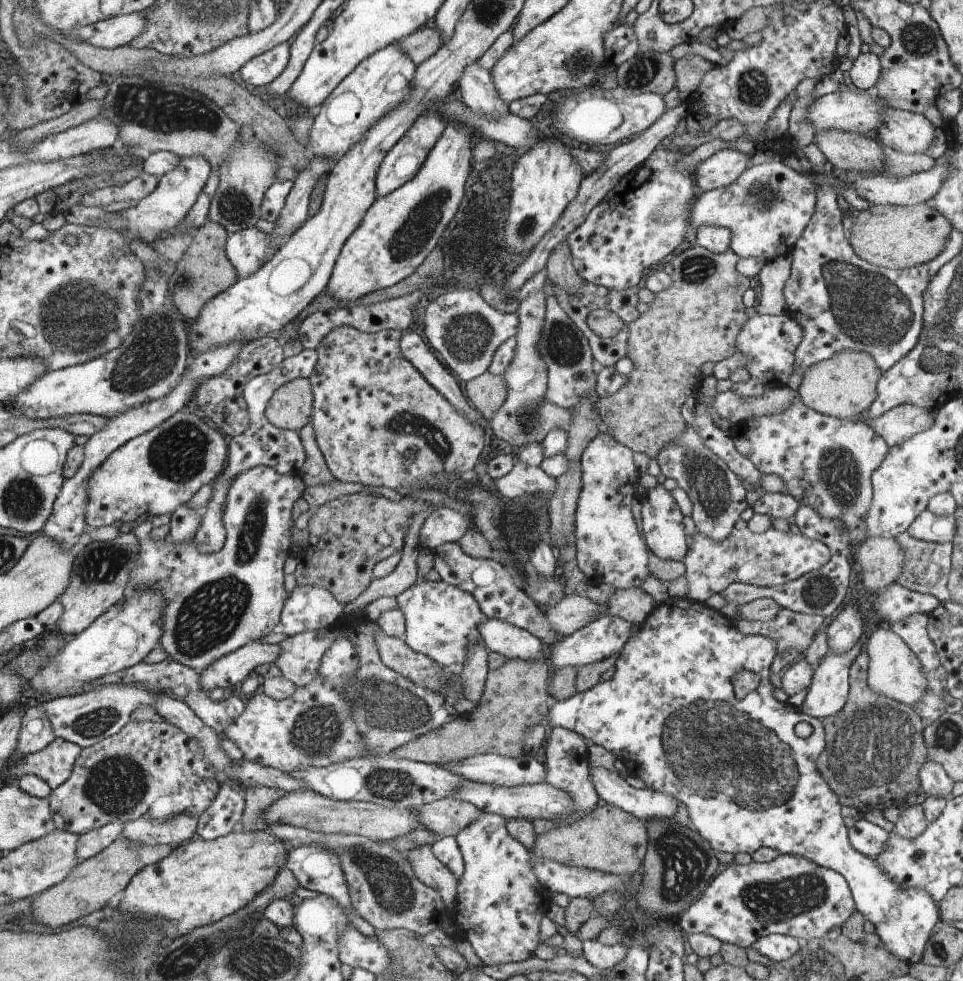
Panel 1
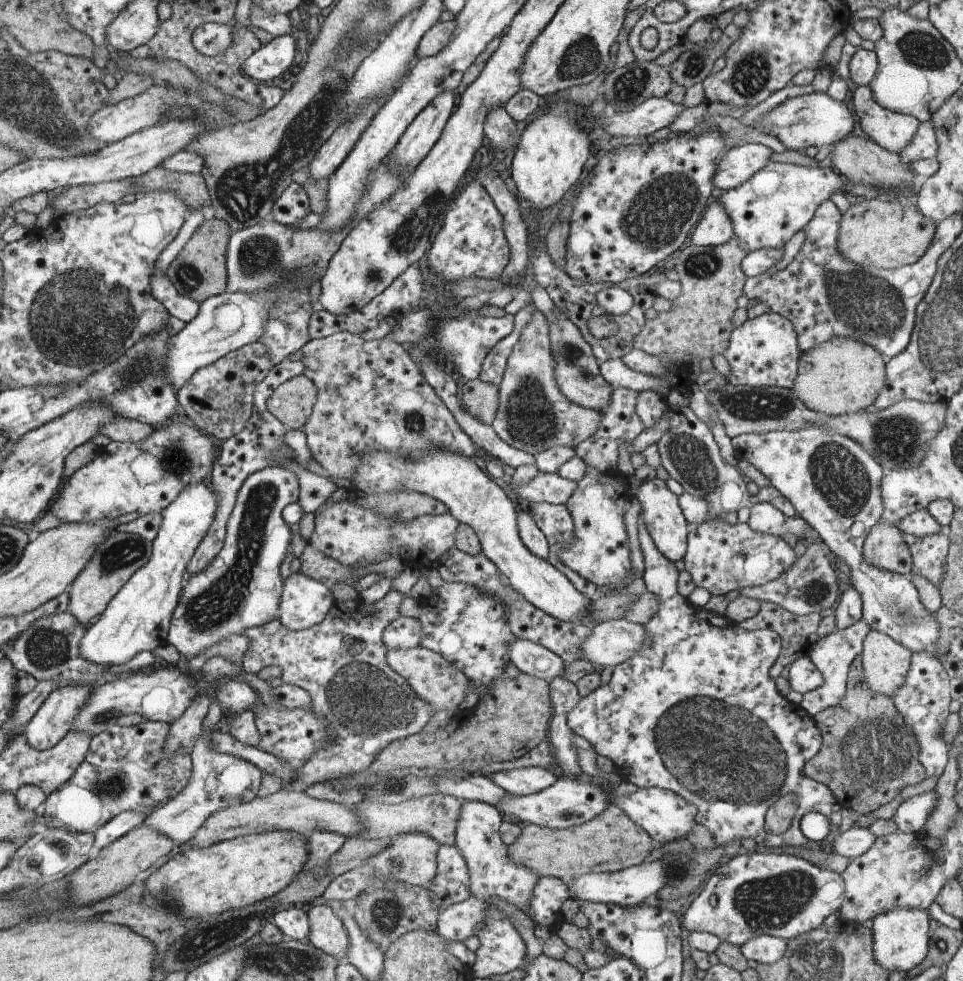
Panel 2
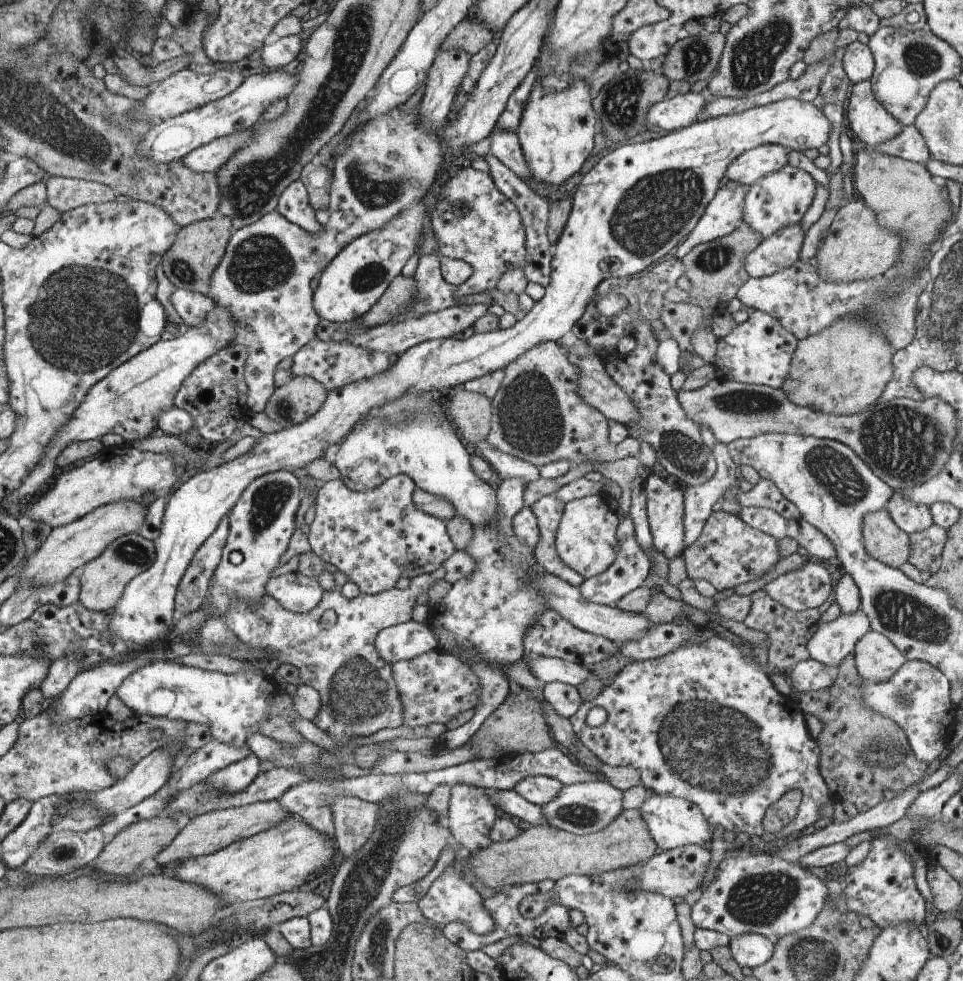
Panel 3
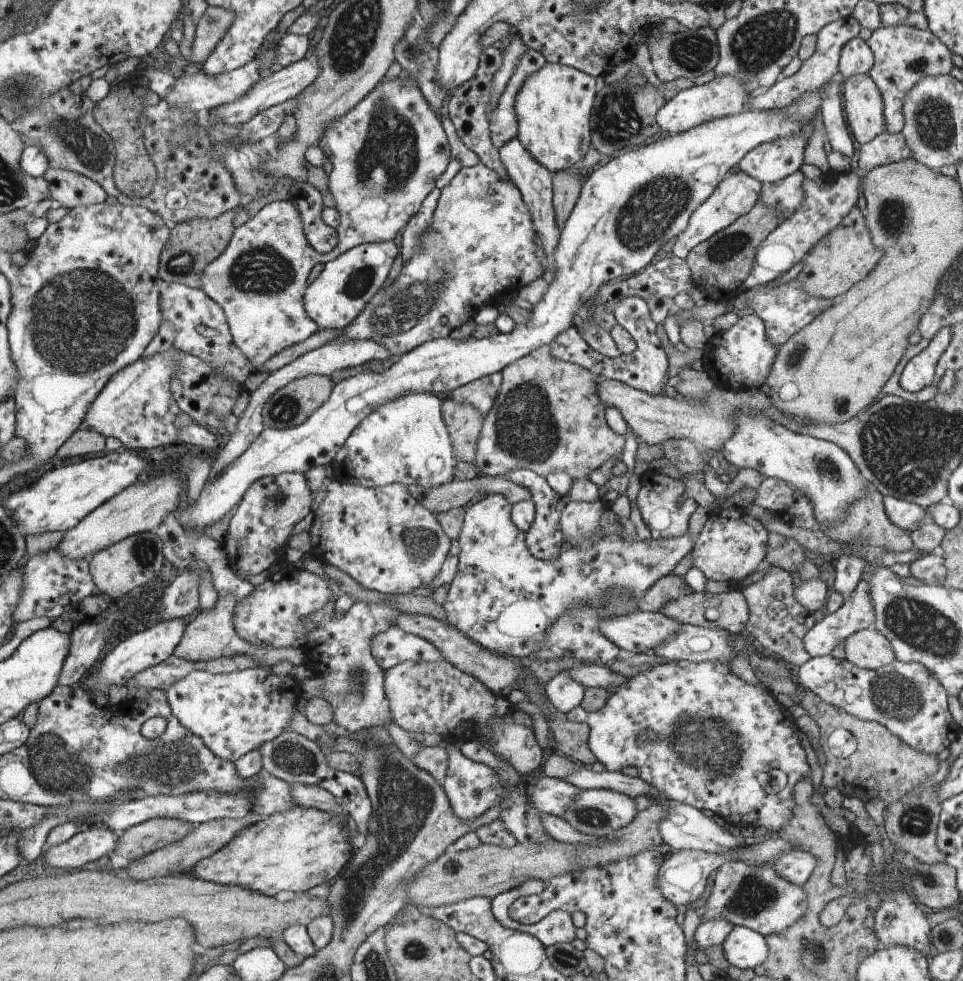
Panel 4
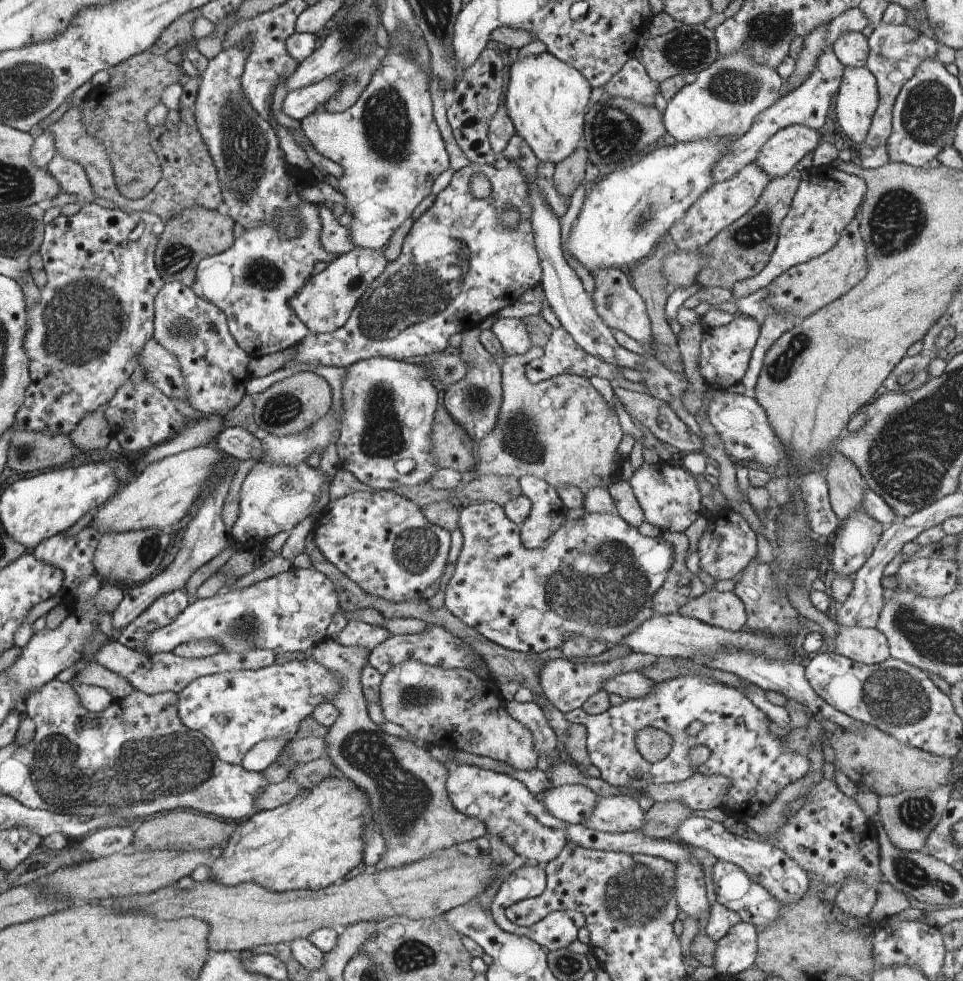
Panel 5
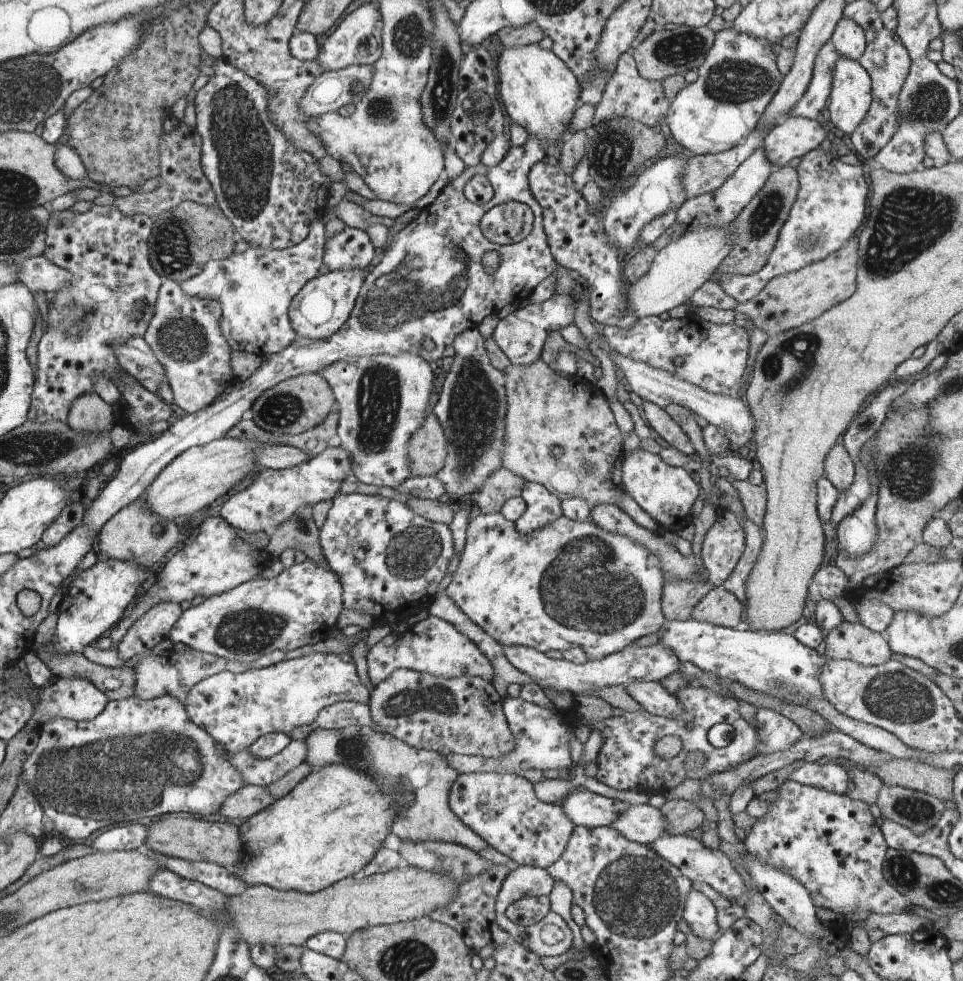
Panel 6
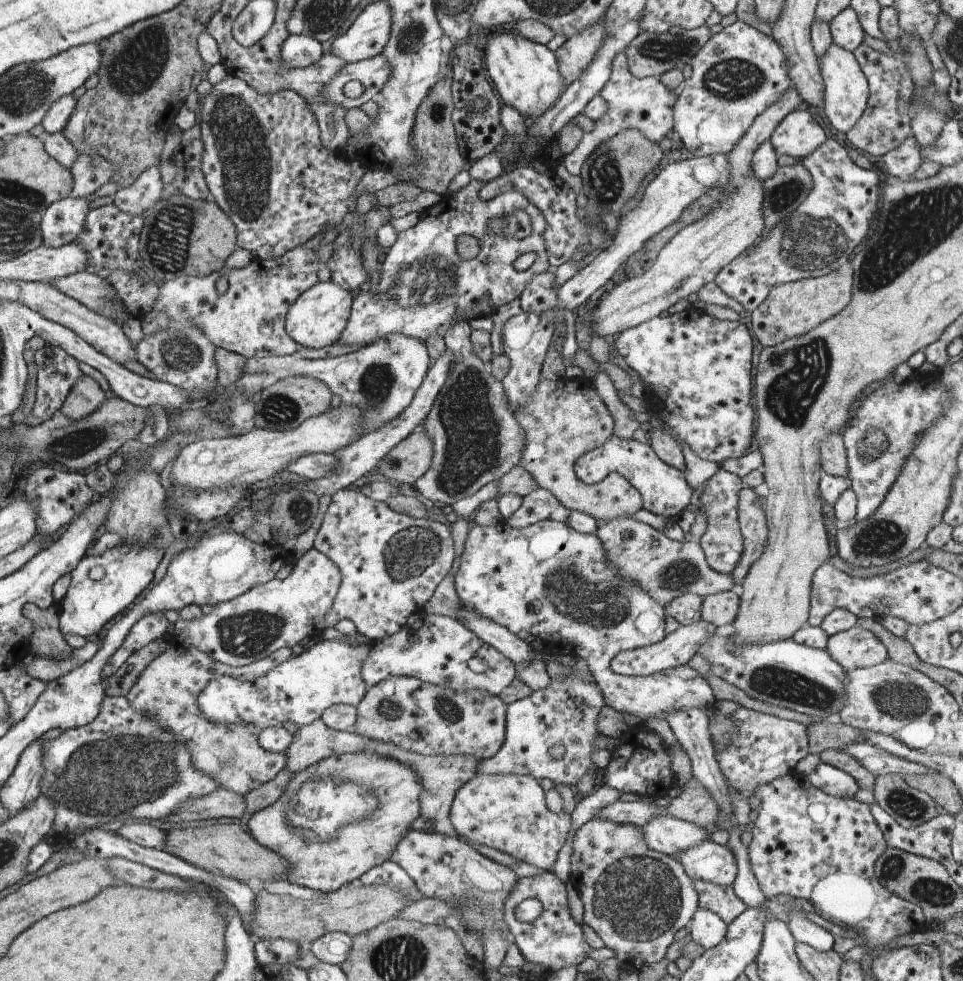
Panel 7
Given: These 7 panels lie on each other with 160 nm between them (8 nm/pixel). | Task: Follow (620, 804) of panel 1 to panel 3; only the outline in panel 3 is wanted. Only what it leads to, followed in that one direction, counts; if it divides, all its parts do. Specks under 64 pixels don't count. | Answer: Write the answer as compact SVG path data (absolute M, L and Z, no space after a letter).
M657 794L646 799L639 811L646 821L651 837L662 850L667 851L686 845L704 846L708 840L712 839L711 824L706 820L699 806L688 799Z

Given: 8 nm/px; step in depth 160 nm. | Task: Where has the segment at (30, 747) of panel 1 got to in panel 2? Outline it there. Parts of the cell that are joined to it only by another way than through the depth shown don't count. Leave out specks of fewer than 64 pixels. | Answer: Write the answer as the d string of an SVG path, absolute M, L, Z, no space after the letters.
M88 685L58 687L50 693L45 703L25 726L24 736L31 747L38 750L52 748L73 726L73 720L90 698L94 688Z

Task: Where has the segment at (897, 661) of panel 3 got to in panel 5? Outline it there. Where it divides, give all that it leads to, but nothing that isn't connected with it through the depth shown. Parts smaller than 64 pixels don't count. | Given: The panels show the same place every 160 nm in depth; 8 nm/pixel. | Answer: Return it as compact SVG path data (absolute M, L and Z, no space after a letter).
M839 625L832 652L857 663L877 665L890 658L887 638L876 628Z

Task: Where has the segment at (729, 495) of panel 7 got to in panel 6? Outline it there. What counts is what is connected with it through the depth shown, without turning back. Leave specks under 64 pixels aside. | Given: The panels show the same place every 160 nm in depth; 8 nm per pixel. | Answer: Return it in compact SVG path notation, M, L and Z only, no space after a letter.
M718 505L717 517L704 536L701 559L708 571L708 582L720 587L738 564L746 548L746 537L736 515Z

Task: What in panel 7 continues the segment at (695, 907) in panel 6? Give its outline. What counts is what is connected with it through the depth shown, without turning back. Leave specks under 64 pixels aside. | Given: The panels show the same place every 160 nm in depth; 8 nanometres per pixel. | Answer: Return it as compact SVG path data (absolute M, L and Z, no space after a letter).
M700 907L694 912L687 928L693 940L705 950L719 945L727 933L727 924L718 914Z

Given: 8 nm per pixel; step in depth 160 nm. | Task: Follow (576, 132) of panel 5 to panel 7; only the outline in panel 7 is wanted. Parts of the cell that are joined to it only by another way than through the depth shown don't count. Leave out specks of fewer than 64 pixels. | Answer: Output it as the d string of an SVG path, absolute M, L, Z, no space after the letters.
M513 30L490 34L484 50L484 64L490 82L496 86L502 102L512 106L524 117L537 119L558 102L567 89L558 68L555 52L546 45L524 38Z

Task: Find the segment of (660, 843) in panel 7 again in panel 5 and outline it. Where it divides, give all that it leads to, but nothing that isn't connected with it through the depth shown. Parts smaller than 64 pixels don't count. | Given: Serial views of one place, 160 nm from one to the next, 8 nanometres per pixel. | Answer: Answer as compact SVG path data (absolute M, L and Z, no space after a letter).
M631 796L599 797L585 825L603 833L634 832L642 829L647 822L645 814Z

